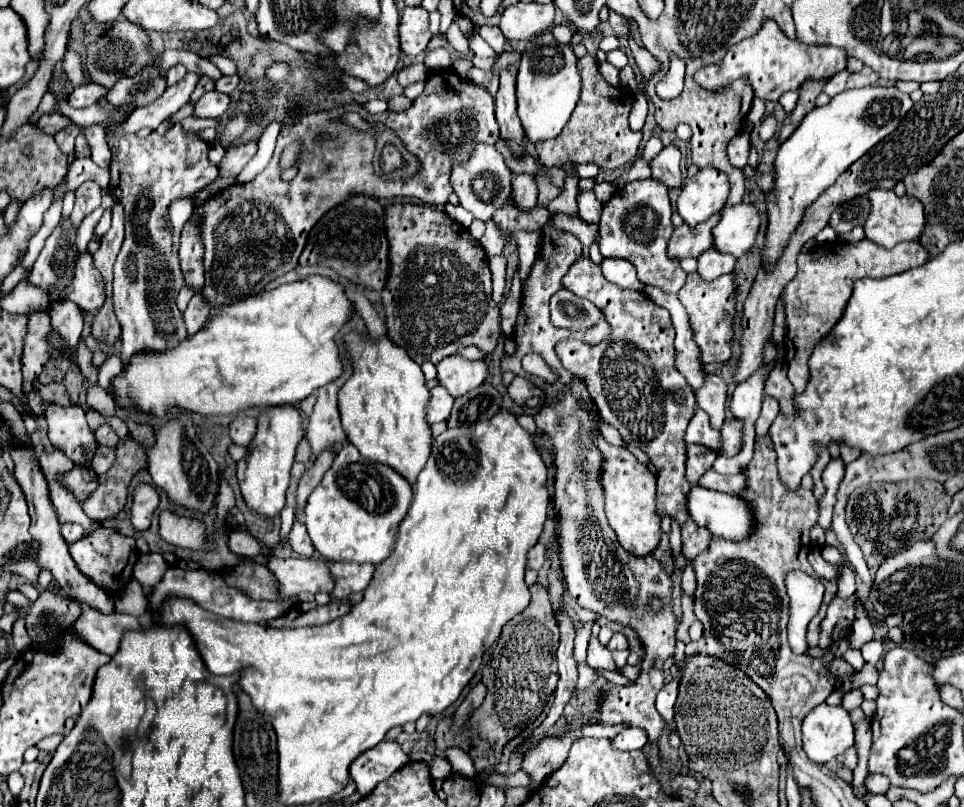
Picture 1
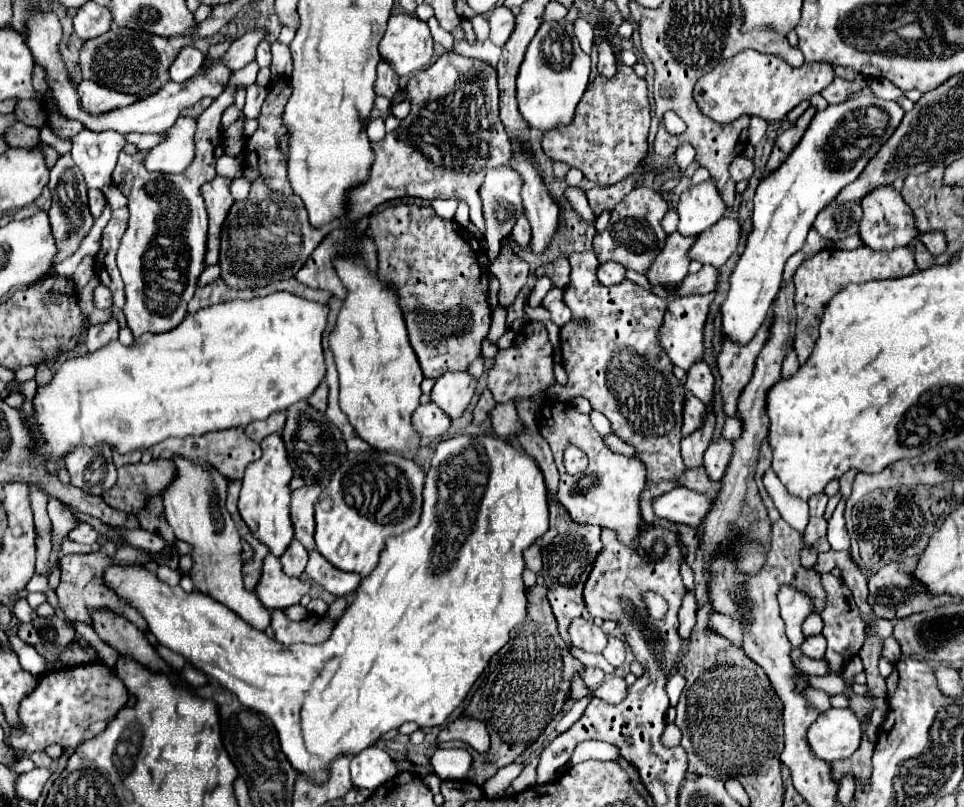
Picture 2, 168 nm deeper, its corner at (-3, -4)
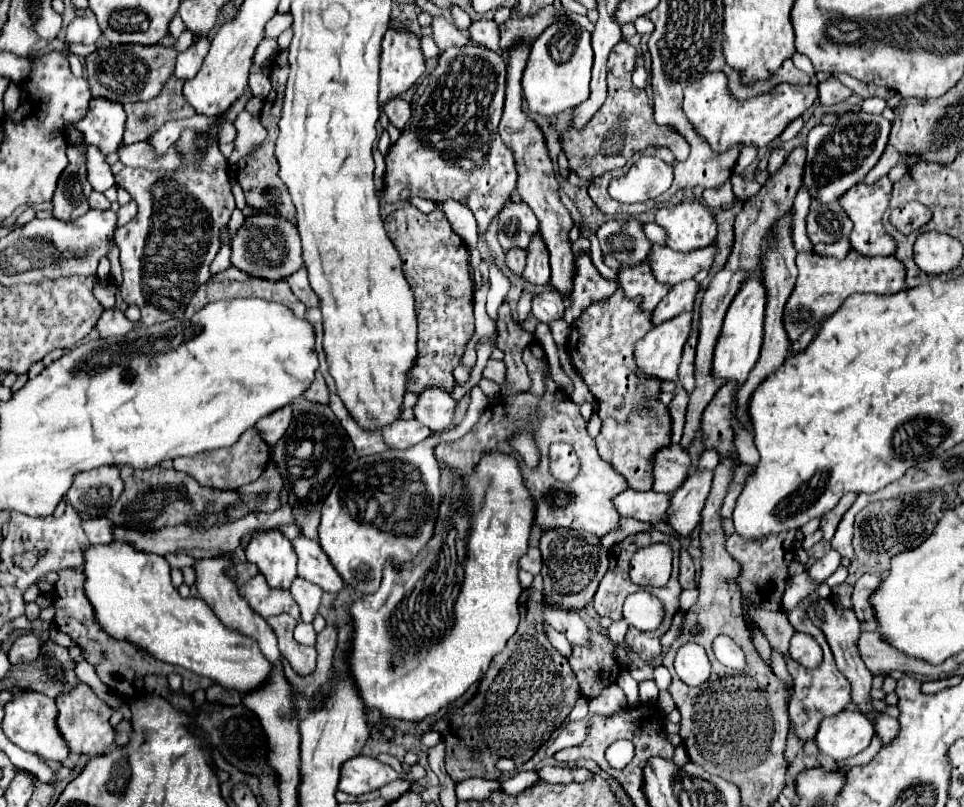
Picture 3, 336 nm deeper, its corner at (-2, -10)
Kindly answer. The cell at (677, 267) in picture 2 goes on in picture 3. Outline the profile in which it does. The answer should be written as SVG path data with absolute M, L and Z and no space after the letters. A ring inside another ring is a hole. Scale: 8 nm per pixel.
M638 264L634 268L622 268L618 272L618 284L624 290L626 298L642 298L640 310L652 312L656 304L670 292L670 286L656 282L654 274L646 264Z

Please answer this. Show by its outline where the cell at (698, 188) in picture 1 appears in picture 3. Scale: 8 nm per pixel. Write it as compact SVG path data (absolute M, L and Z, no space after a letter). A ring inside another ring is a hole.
M698 202L662 206L656 212L656 222L666 232L666 246L676 252L706 248L716 238L716 220Z

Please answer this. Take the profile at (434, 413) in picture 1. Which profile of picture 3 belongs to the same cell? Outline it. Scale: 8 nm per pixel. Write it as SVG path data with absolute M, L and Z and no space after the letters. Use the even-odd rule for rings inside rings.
M398 420L398 422L382 428L384 442L390 448L400 448L400 450L422 442L430 434L432 432L426 426L422 426L420 422L416 422L416 420Z

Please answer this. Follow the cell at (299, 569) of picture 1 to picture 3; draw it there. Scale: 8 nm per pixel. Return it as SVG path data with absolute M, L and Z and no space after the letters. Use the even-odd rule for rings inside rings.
M262 574L254 576L252 580L248 580L242 588L242 596L244 600L250 604L250 608L260 614L262 618L268 616L276 616L276 614L284 614L288 612L290 616L298 618L298 606L294 604L290 592L286 590L272 590L266 584L266 578Z

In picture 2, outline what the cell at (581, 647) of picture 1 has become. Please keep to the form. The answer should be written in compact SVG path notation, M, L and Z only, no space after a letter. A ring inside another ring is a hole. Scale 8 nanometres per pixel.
M587 666L582 674L582 678L586 685L600 685L603 681L603 671L597 667Z

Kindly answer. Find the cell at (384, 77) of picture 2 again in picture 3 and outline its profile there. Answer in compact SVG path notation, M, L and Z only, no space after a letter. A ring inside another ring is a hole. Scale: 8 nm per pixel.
M394 98L394 100L386 102L382 110L388 116L390 124L396 126L402 132L404 126L406 126L406 122L408 122L408 118L410 118L410 104L404 102L404 100L400 100L400 98Z

